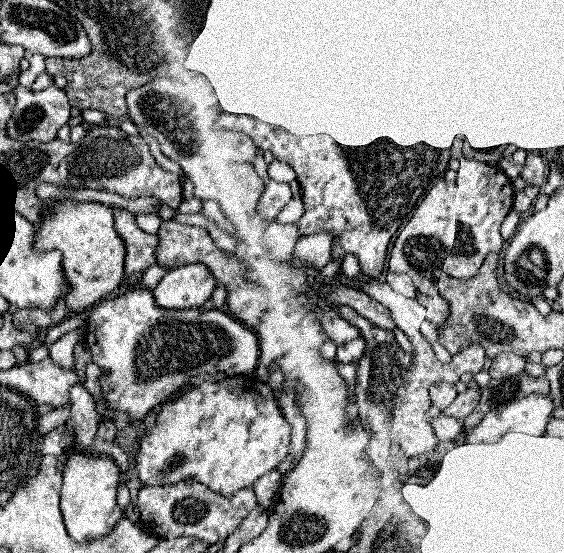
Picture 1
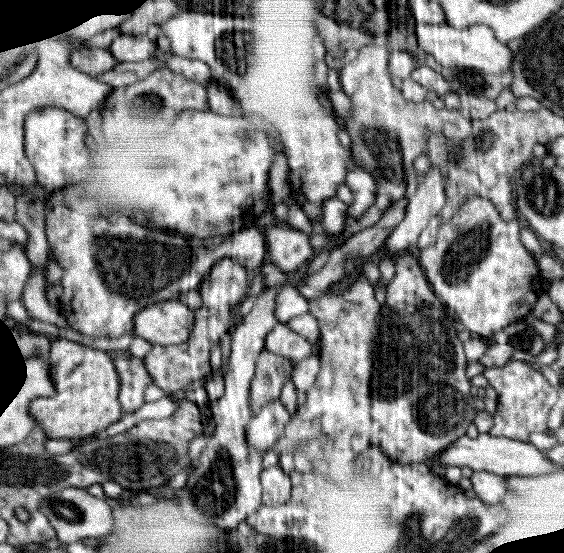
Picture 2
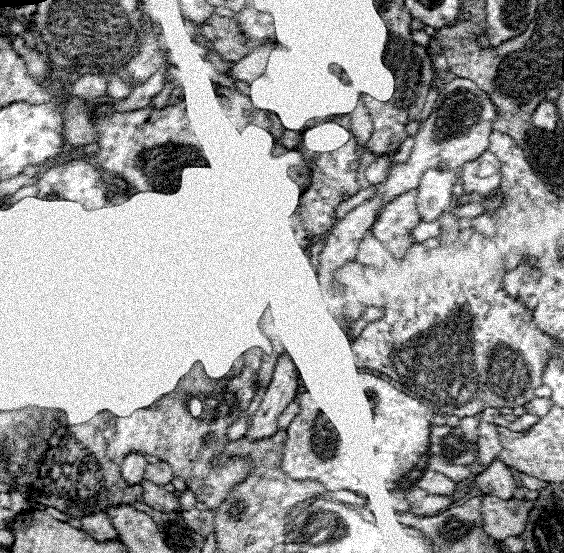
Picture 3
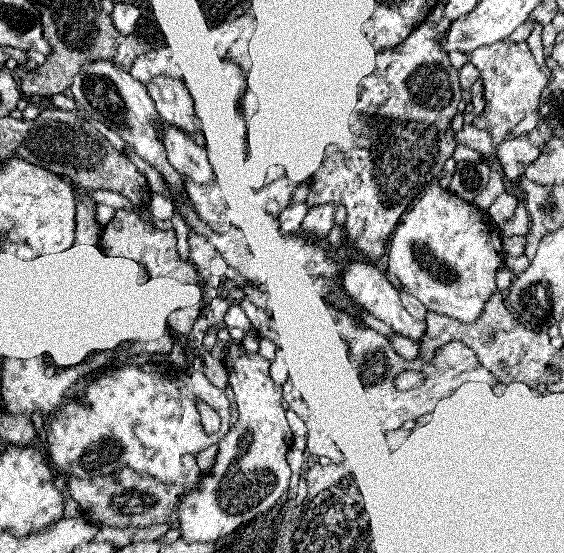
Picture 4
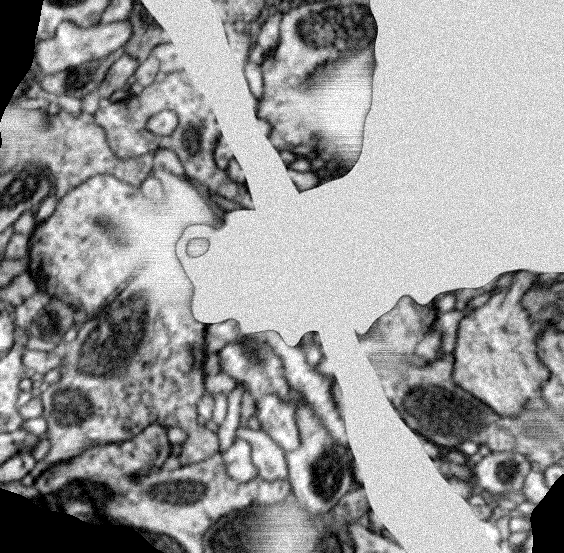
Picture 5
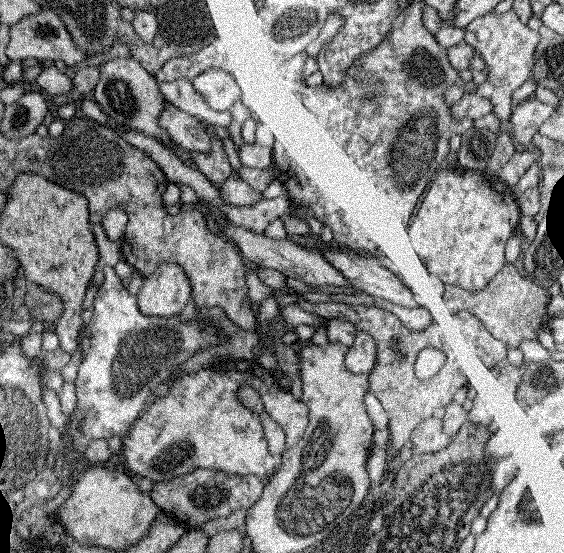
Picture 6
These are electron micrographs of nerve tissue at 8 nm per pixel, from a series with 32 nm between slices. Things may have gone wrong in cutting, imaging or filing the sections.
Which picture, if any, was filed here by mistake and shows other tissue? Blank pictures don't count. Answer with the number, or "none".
none

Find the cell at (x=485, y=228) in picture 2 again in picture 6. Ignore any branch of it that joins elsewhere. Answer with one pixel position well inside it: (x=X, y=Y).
(x=460, y=233)

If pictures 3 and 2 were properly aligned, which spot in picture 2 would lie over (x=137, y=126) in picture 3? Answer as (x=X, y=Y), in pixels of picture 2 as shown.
(x=62, y=240)

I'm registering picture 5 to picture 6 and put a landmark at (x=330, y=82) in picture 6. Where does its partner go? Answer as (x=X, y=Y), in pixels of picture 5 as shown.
(x=161, y=426)

